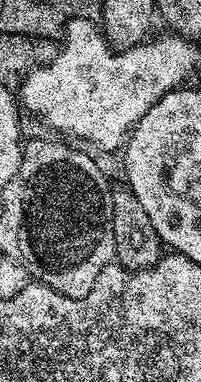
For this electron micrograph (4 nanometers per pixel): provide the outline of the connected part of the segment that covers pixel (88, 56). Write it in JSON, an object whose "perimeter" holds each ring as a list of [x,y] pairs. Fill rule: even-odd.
{"perimeter":[[[90,19],[70,20],[60,44],[61,49],[46,64],[38,63],[24,73],[19,104],[26,113],[29,111],[31,115],[46,120],[51,127],[62,128],[65,132],[74,132],[90,140],[90,145],[104,150],[120,149],[143,114],[147,114],[159,98],[177,88],[173,80],[161,80],[161,88],[157,88],[157,60],[145,60],[145,56],[141,56],[140,44],[114,50],[104,31]]]}

